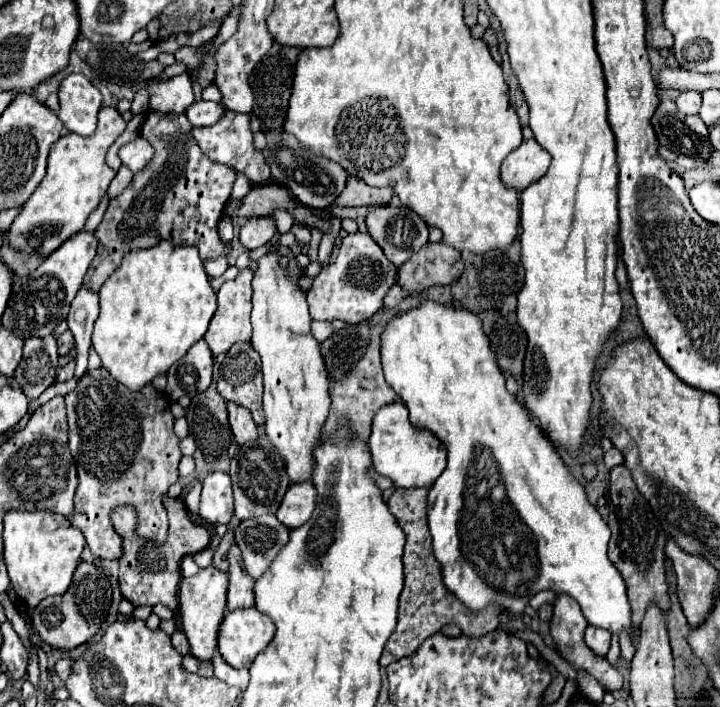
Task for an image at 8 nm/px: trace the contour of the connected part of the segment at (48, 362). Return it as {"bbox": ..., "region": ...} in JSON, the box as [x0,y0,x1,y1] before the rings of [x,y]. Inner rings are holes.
{"bbox":[14,337,58,399],"region":[[[32,337],[24,341],[24,357],[18,365],[14,377],[20,383],[20,389],[28,395],[28,399],[40,397],[44,389],[54,383],[58,365],[58,351],[56,339],[48,337]]]}

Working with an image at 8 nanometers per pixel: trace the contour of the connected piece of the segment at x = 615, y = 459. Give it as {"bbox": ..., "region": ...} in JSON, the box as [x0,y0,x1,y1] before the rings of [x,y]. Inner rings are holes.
{"bbox":[604,447,624,467],"region":[[[612,447],[610,451],[604,453],[604,463],[606,463],[606,467],[622,465],[622,463],[624,463],[624,455],[622,455],[622,451],[618,451],[616,447]]]}

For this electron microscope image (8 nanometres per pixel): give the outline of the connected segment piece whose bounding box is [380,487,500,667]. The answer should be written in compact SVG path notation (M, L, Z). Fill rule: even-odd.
M396 489L392 497L388 499L388 509L396 517L400 529L406 535L406 547L404 547L404 591L400 595L400 607L398 607L398 627L392 633L392 637L386 643L386 649L380 657L380 665L388 667L390 663L414 655L422 641L428 635L438 633L444 625L460 625L462 635L466 637L484 637L498 629L498 613L500 607L490 605L480 613L472 613L458 599L444 587L440 565L434 559L432 553L432 537L428 533L428 521L426 521L426 495L428 489Z

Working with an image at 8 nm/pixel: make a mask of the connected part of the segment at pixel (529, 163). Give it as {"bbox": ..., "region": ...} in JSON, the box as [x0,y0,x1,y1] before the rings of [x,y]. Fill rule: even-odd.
{"bbox":[502,139,550,191],"region":[[[534,139],[524,141],[514,153],[510,153],[502,163],[502,181],[518,191],[526,189],[538,177],[542,177],[550,167],[550,155]]]}

